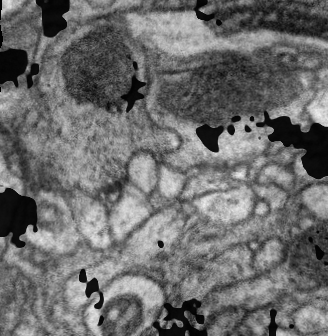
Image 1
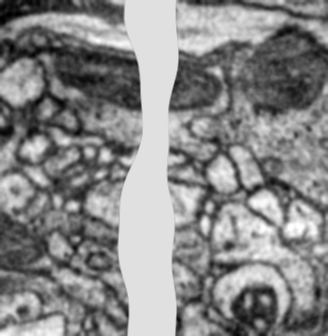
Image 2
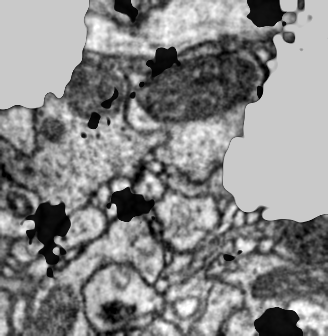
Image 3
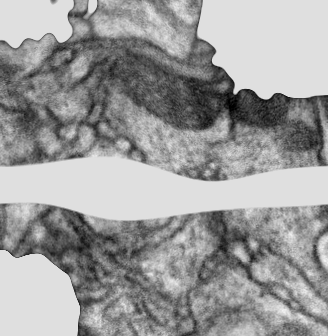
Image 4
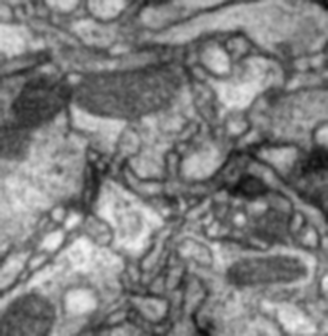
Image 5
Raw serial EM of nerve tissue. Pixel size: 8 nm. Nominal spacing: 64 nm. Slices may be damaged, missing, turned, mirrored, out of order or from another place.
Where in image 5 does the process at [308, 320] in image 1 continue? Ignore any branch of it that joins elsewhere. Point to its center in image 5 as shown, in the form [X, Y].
[294, 321]

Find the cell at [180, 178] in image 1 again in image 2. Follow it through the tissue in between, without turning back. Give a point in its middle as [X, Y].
[221, 173]

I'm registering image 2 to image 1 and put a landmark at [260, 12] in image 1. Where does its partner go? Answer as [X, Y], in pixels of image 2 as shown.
[85, 0]

